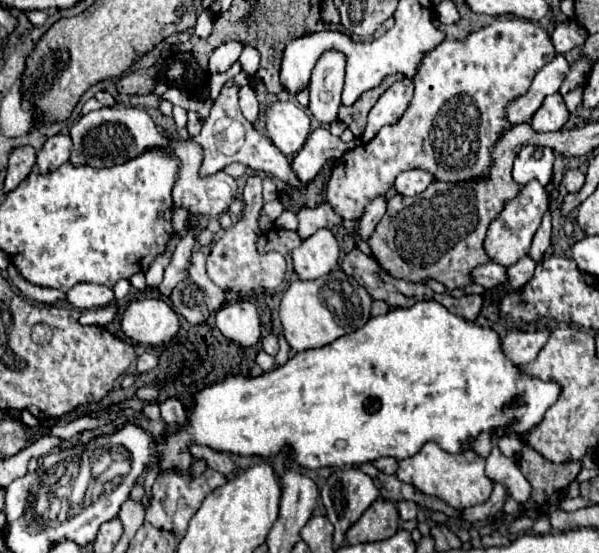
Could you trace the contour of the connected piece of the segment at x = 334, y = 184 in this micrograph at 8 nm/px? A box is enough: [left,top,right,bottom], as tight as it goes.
[327,18,557,220]

